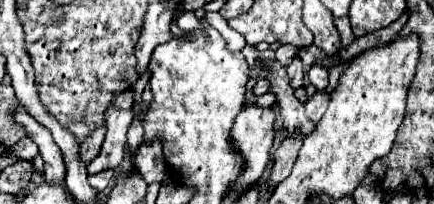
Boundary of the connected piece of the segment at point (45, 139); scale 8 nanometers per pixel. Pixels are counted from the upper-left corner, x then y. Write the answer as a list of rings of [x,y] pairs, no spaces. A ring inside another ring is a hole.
[[[22,105],[16,107],[16,123],[20,123],[26,129],[28,137],[38,145],[40,155],[44,159],[46,181],[54,183],[54,185],[62,183],[64,177],[66,177],[66,165],[64,165],[64,159],[62,159],[62,151],[54,143],[50,131],[46,131],[46,127],[42,127],[36,119],[32,119]]]

